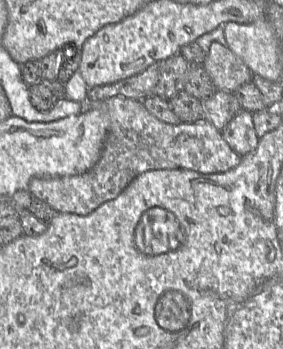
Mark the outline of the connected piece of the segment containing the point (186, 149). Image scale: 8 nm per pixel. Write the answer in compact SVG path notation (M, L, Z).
M115 96L103 101L84 103L85 108L105 110L109 115L109 125L102 154L90 170L72 176L38 176L32 178L27 189L34 196L61 213L87 215L104 202L116 198L139 174L157 169L188 169L203 174L226 172L241 162L241 156L233 151L222 137L221 131L208 121L180 122L168 124L149 113L142 101Z

